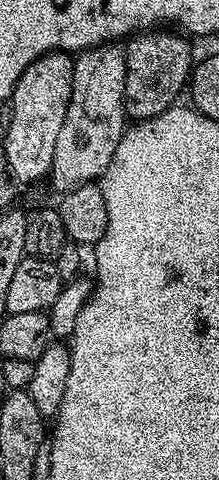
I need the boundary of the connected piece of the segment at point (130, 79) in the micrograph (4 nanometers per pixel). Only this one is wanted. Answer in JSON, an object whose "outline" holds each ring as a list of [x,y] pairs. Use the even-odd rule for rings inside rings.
{"outline":[[[167,28],[140,32],[126,43],[127,67],[125,68],[125,112],[128,119],[146,120],[172,109],[179,93],[186,91],[193,69],[191,46],[182,33]]]}

